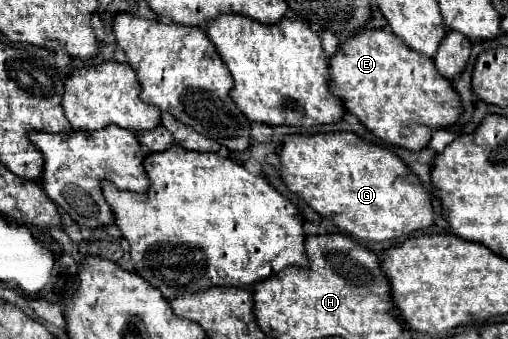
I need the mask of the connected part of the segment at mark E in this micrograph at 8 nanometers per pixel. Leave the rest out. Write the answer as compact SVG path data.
M386 29L362 31L338 47L338 51L330 57L330 89L338 97L342 97L346 111L356 115L360 123L366 125L378 139L410 151L420 151L428 147L432 133L436 129L448 129L456 125L464 111L458 91L446 77L438 73L434 61L410 49L402 39Z

